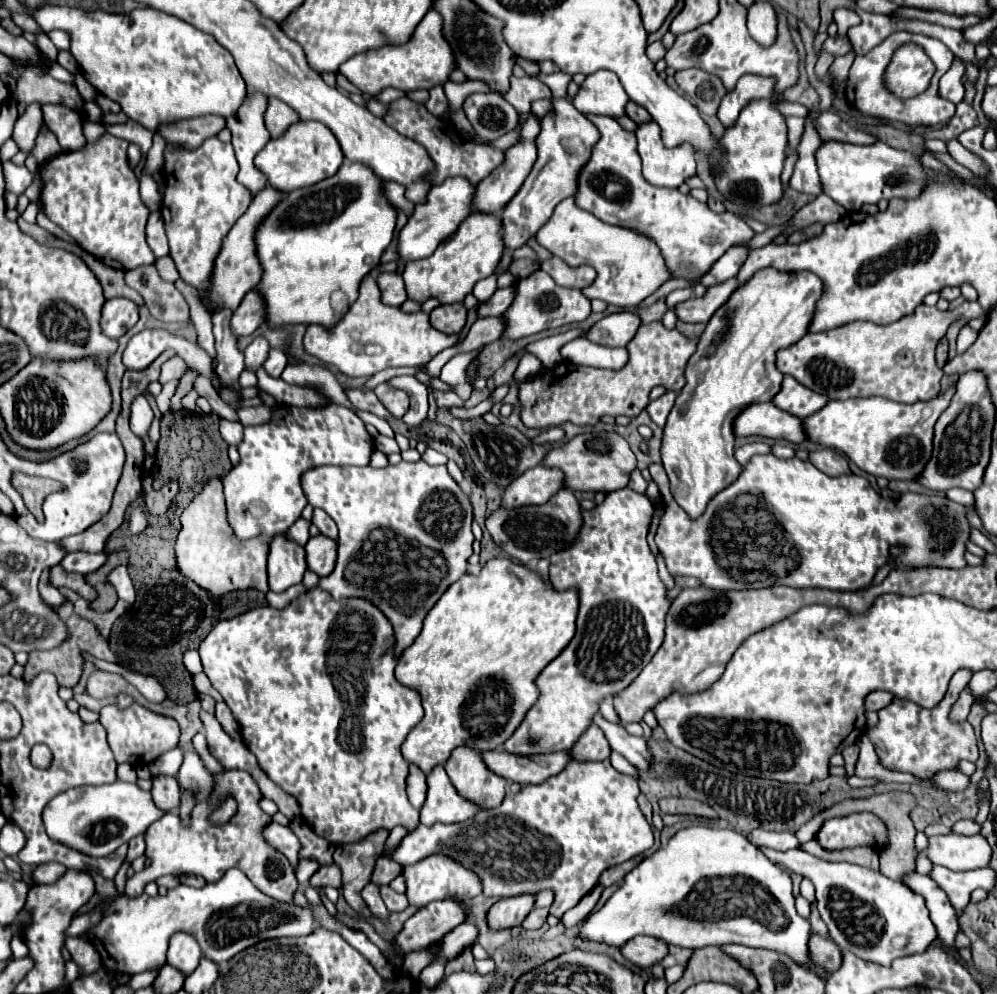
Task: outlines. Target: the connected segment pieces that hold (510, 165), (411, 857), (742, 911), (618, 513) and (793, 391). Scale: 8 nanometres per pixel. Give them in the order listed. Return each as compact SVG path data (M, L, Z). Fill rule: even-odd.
M530 112L530 116L520 126L520 140L518 140L518 144L508 148L504 152L506 154L504 162L498 168L494 168L494 172L476 186L474 210L490 212L490 214L500 214L506 208L506 204L516 196L516 192L520 190L522 182L526 180L526 176L530 174L530 170L534 166L534 160L538 156L538 152L536 152L536 136L538 134L540 134L540 118L534 112Z
M572 760L568 768L560 772L560 776L552 776L536 786L524 786L518 794L506 796L500 806L482 810L476 818L464 824L418 824L392 850L390 858L404 866L416 864L430 854L448 854L454 860L462 862L466 868L472 868L480 876L486 896L508 898L524 892L536 894L542 888L550 888L556 894L554 904L550 906L550 914L560 918L598 884L598 878L606 868L622 864L624 860L630 860L652 848L652 826L646 822L644 814L638 808L638 794L638 782L632 776L620 774L610 764L610 760Z
M690 826L690 828L682 828L678 830L670 842L656 850L652 856L646 856L632 872L626 874L622 886L612 894L612 898L598 910L594 912L582 926L580 932L584 938L594 940L594 942L606 942L612 946L624 946L630 938L634 936L654 936L664 940L666 944L676 944L676 946L684 946L684 948L704 948L704 946L722 946L722 944L742 944L742 946L750 946L750 948L772 948L778 952L788 952L788 956L792 956L792 960L806 964L808 962L808 936L810 936L810 924L808 920L804 920L800 914L796 914L794 908L794 894L792 894L792 880L788 876L786 870L782 870L780 866L776 866L774 862L770 862L758 848L754 848L750 844L750 840L734 830L720 830L720 828L706 828L706 826Z
M622 488L622 490L610 492L610 494L606 494L606 500L604 500L600 506L596 506L596 508L584 512L582 528L580 528L576 540L574 540L568 548L564 548L564 550L560 550L560 552L556 552L556 554L550 556L550 562L552 562L552 564L550 564L550 580L552 580L552 584L554 584L558 590L576 588L578 594L580 594L580 610L578 610L578 620L576 620L576 634L574 634L572 642L564 648L564 652L562 652L556 660L552 660L552 664L548 664L548 668L544 668L544 674L538 676L538 682L536 682L536 684L538 684L538 688L540 688L540 700L528 710L528 714L526 714L526 718L522 720L522 724L518 726L518 730L506 740L504 748L506 748L508 752L512 752L512 754L524 754L524 756L526 756L526 754L556 752L556 750L560 750L560 748L572 748L572 746L576 744L576 740L580 738L580 734L592 724L592 718L594 718L594 714L598 712L598 704L600 704L606 696L616 696L616 694L622 692L626 686L630 686L630 682L642 672L642 668L652 660L652 656L656 654L656 650L662 646L662 642L664 642L664 618L666 618L666 612L668 612L668 608L670 608L670 600L668 600L668 594L666 594L668 588L666 588L666 584L664 584L664 582L660 580L660 576L658 576L656 558L654 558L654 554L652 554L650 546L648 546L648 540L646 540L648 530L650 530L650 522L652 522L652 512L654 512L652 500L650 500L648 496L644 496L644 494L638 494L638 492L630 490L630 488Z
M784 376L782 390L772 400L780 410L786 410L798 418L808 418L826 406L828 398L804 388L800 382L792 380L792 376Z

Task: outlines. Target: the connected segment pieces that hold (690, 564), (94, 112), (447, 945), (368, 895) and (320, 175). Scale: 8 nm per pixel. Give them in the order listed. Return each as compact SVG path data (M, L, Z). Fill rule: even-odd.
M756 454L744 466L742 474L738 476L738 480L734 484L730 484L728 490L716 494L710 500L704 516L700 516L698 520L690 520L686 516L686 512L682 512L682 508L676 504L676 500L672 500L672 494L670 494L670 488L668 488L668 476L664 476L664 468L660 468L660 464L652 464L650 466L650 474L658 482L658 488L660 488L662 500L664 500L664 516L662 516L660 526L658 526L656 546L658 546L658 550L666 558L668 572L670 574L682 574L682 576L696 576L708 588L716 588L716 590L746 590L746 588L768 588L768 586L782 584L782 586L792 586L792 588L828 588L828 590L840 590L840 592L846 592L846 590L854 592L854 590L860 590L862 586L868 586L872 582L872 578L876 576L876 572L892 560L892 554L890 554L892 546L902 546L902 554L894 560L894 568L912 570L912 568L928 568L928 566L938 566L938 568L966 568L968 566L966 558L964 558L966 542L970 538L970 522L966 518L968 508L948 500L946 494L942 494L942 492L938 492L938 494L912 494L912 492L902 494L898 500L928 500L928 516L914 516L914 514L908 514L914 508L902 508L902 506L908 506L908 502L902 504L902 502L892 502L892 500L882 498L870 486L870 482L864 476L842 474L842 476L830 478L828 474L824 474L816 466L812 466L808 460L798 460L798 458L782 460L782 458L776 458L772 454Z
M87 101L83 106L83 113L88 120L100 123L104 114L101 108L94 101Z
M464 922L456 926L448 936L444 936L444 956L448 960L456 958L466 946L472 946L478 938L478 926L472 922Z
M370 882L361 891L361 896L366 905L376 918L386 921L390 918L390 912L380 896L379 886Z
M300 120L288 126L288 130L282 136L272 138L266 144L266 148L260 150L260 154L256 156L256 166L268 176L270 186L288 194L296 188L312 186L328 176L334 176L342 160L344 154L340 150L340 144L328 126L324 126L322 122Z

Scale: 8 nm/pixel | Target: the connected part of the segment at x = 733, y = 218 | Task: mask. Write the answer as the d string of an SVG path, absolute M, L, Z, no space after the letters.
M588 118L596 124L602 138L600 144L596 144L596 148L592 150L592 160L580 172L576 202L580 204L580 208L588 210L602 222L624 226L656 242L672 278L684 278L690 282L690 286L696 286L698 280L730 246L748 242L754 236L754 232L736 214L716 214L706 204L682 194L680 190L660 188L646 182L640 170L636 134L624 130L614 118Z

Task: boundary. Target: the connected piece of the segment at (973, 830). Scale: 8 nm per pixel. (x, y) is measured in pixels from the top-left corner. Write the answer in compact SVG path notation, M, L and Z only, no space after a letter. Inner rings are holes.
M960 820L951 829L953 832L970 836L979 833L981 826L974 820Z

